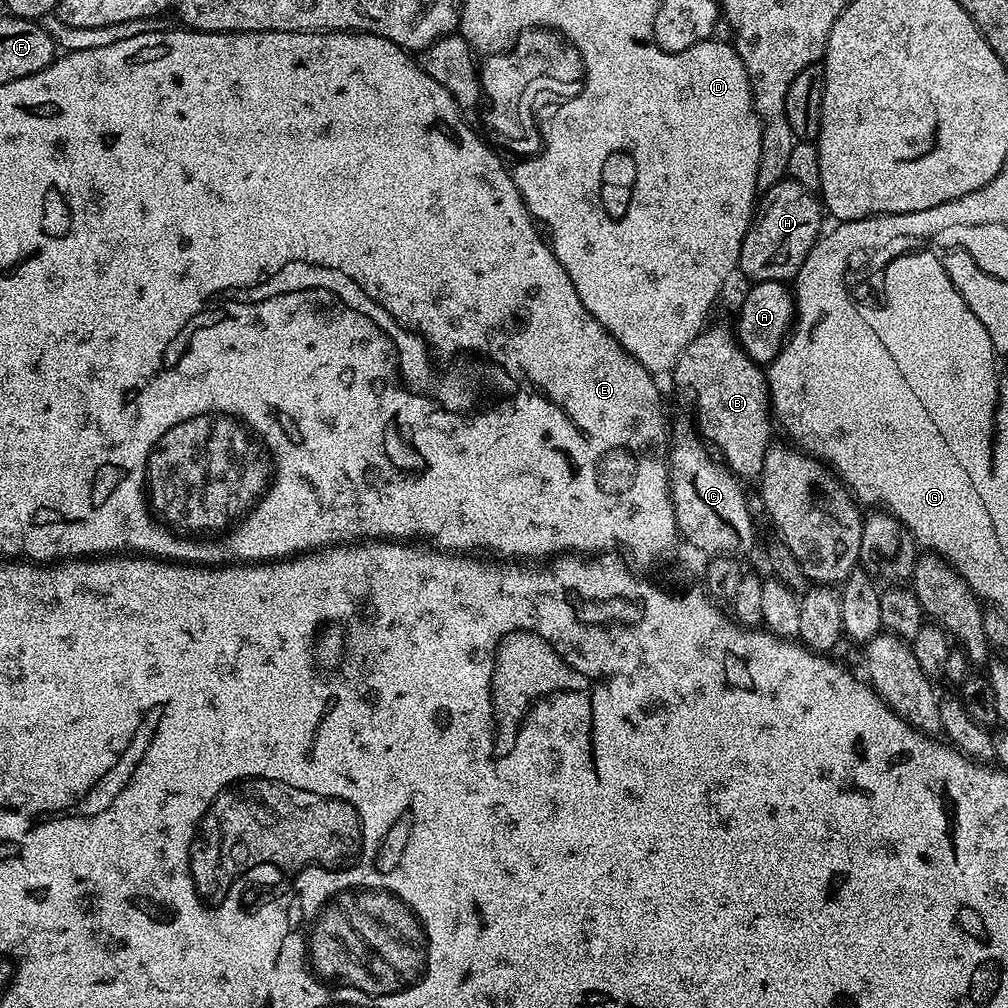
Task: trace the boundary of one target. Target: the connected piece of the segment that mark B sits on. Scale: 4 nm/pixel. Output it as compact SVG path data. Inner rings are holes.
M705 327L690 342L690 346L682 350L676 365L670 369L671 376L696 407L695 427L699 435L719 453L733 476L755 481L773 443L774 417L767 375L761 365L755 364L746 355L740 341L736 339L735 331L731 327Z

